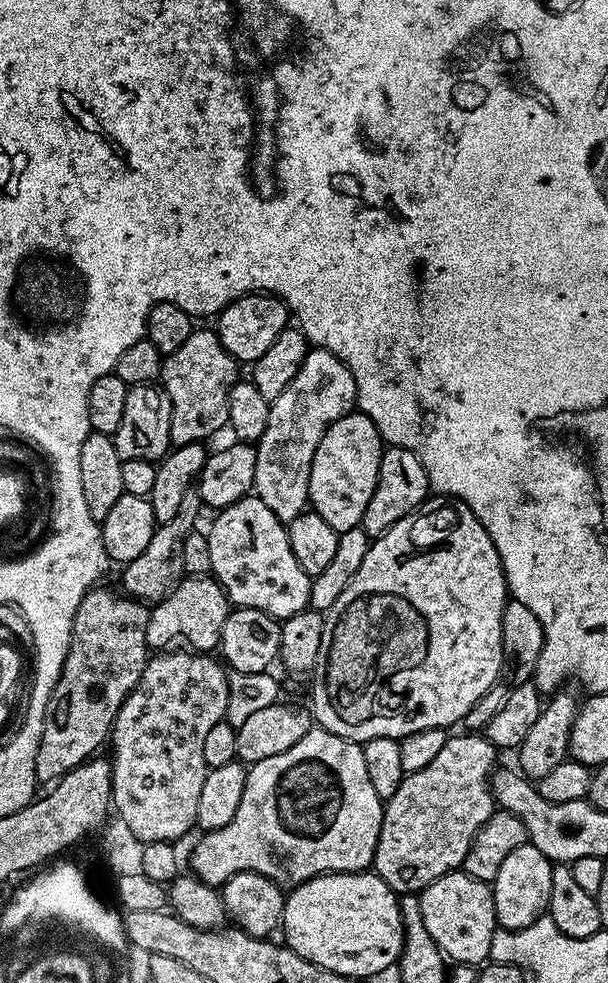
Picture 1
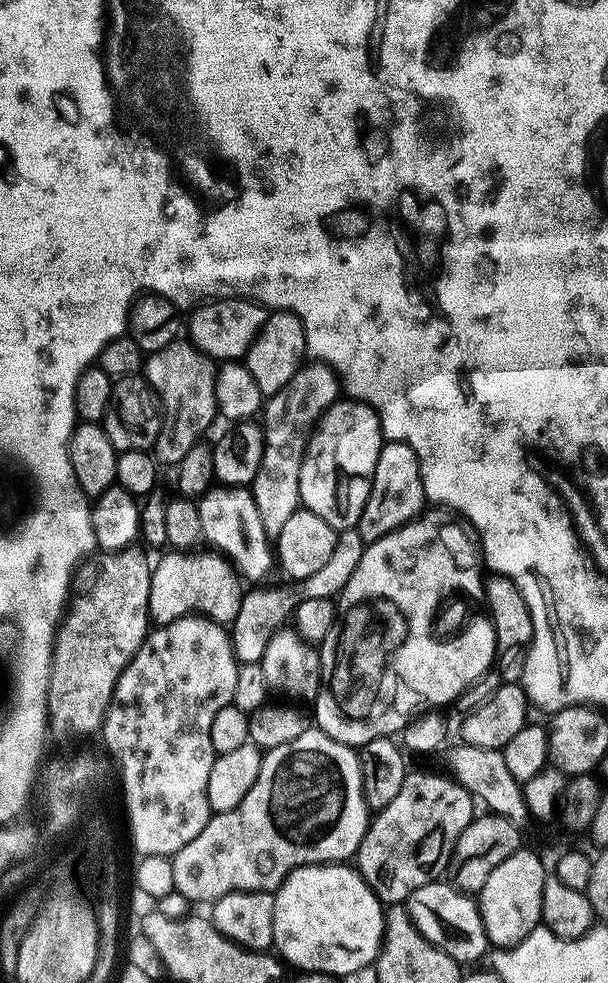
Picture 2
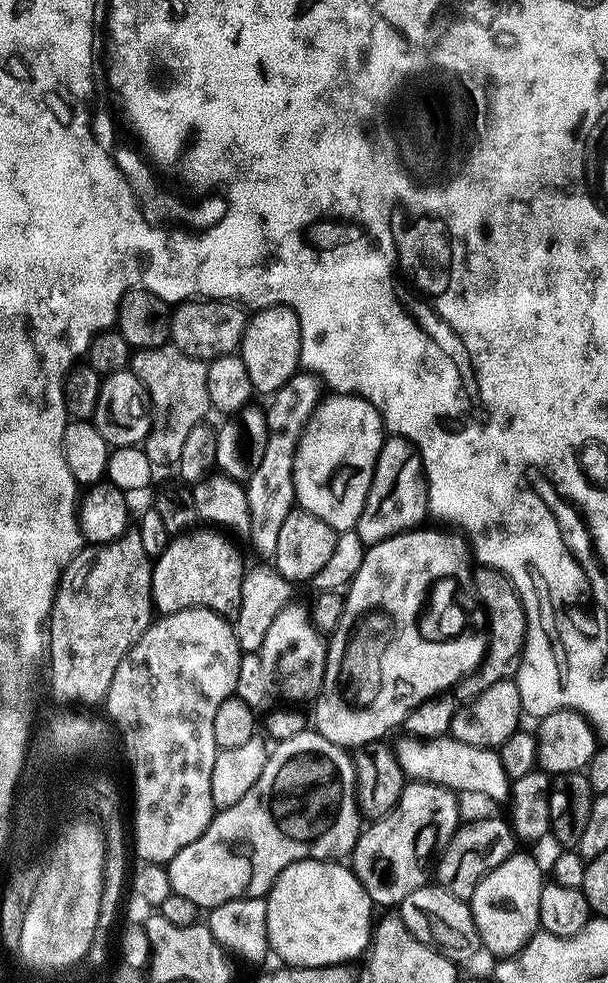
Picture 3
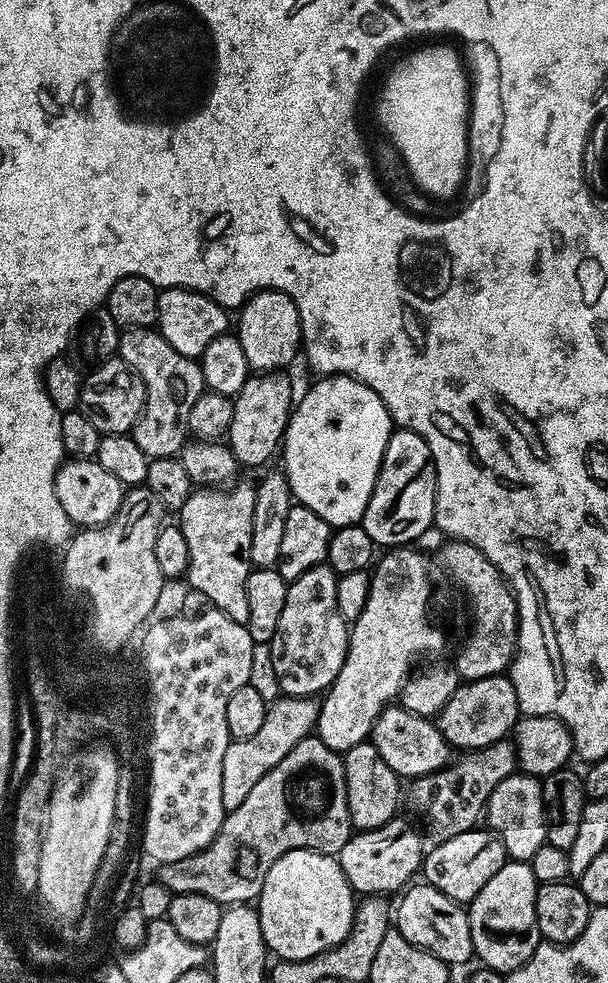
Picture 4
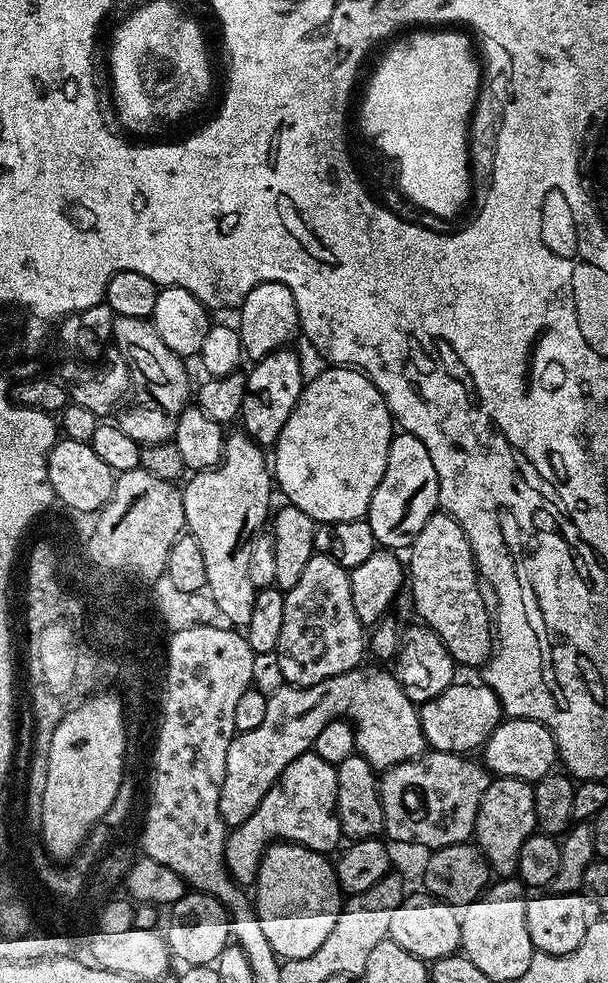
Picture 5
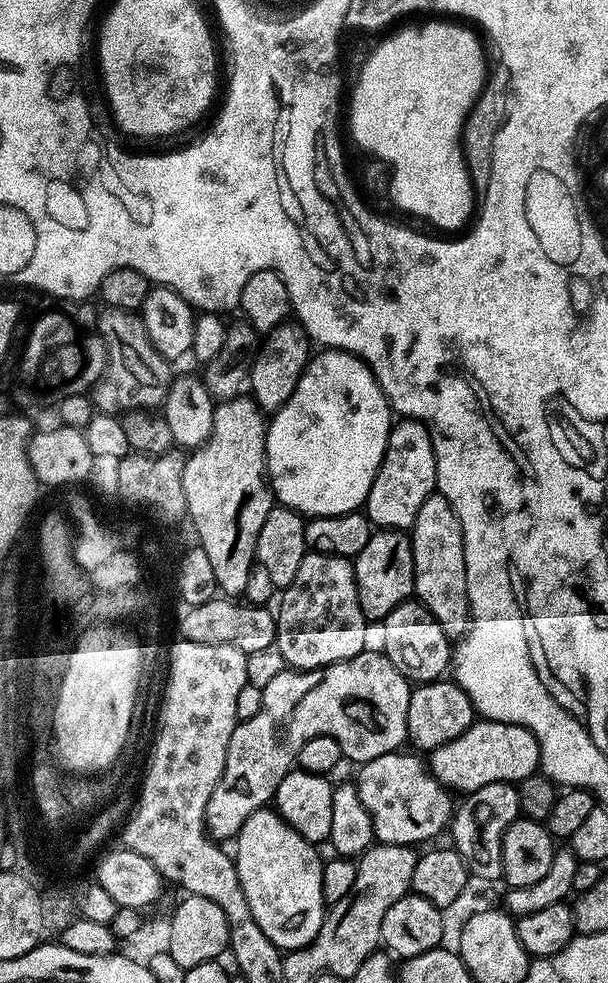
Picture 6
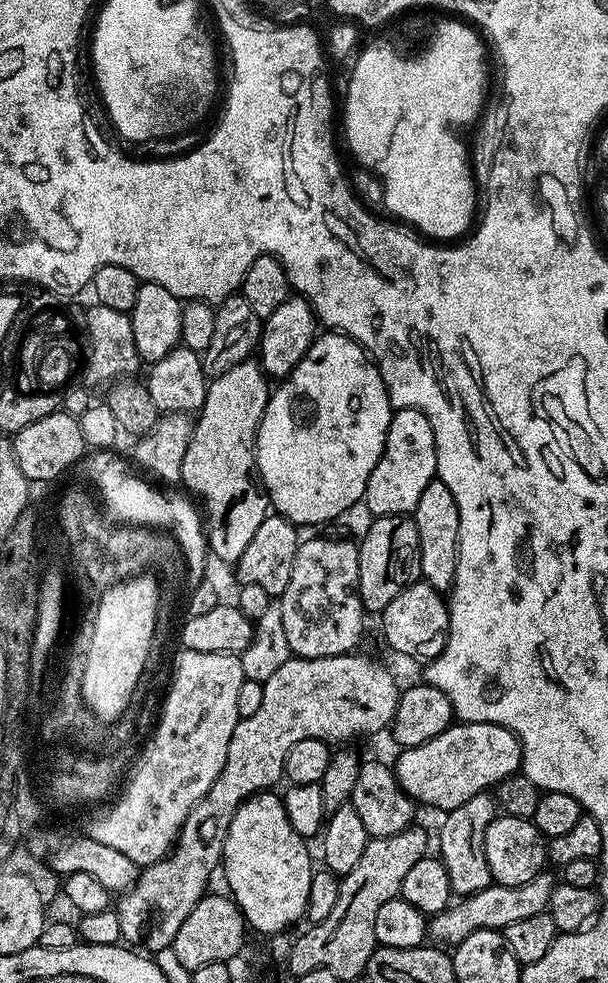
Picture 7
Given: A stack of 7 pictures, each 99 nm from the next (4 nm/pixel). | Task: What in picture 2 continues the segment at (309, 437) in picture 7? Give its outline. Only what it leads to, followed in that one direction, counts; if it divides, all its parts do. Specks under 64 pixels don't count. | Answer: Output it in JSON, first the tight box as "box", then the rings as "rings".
{"box":[300,398,382,530],"rings":[[[341,398],[336,401],[332,407],[324,411],[320,417],[316,427],[312,433],[312,437],[308,440],[308,448],[304,451],[304,461],[302,462],[302,470],[300,471],[300,503],[306,506],[312,512],[318,514],[318,518],[326,518],[326,522],[330,522],[330,526],[337,530],[346,528],[356,528],[359,520],[362,518],[362,510],[364,509],[364,498],[370,494],[370,486],[372,485],[372,466],[378,462],[378,454],[382,447],[382,433],[380,430],[380,420],[374,415],[374,409],[369,404],[362,404],[358,400],[351,398]]]}

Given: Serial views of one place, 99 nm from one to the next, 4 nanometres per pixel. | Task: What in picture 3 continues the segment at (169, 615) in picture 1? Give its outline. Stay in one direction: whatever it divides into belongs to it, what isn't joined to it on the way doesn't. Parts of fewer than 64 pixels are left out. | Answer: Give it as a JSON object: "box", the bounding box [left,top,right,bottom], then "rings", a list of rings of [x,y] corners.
{"box":[152,530,246,617],"rings":[[[189,530],[169,539],[168,549],[155,557],[152,566],[152,599],[157,609],[165,613],[183,608],[209,608],[222,617],[235,617],[240,608],[242,582],[246,563],[240,552],[220,530],[195,532]]]}

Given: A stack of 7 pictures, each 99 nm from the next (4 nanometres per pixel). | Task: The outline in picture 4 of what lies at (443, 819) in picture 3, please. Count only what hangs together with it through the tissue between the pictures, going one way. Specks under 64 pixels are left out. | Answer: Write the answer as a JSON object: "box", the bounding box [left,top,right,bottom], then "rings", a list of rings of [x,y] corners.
{"box":[338,818,425,897],"rings":[[[397,818],[369,832],[357,831],[342,846],[338,859],[353,893],[387,897],[388,892],[399,893],[413,883],[412,875],[421,871],[425,851],[419,834],[403,818]]]}

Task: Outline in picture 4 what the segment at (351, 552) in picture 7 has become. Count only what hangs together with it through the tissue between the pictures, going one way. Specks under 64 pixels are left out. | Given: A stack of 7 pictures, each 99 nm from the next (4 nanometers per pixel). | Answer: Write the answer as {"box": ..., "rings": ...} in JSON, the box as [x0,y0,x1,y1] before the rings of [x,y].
{"box":[270,566,350,697],"rings":[[[321,566],[306,570],[306,574],[302,574],[298,579],[289,583],[286,606],[282,606],[282,618],[278,618],[276,632],[270,641],[274,674],[284,696],[319,697],[327,692],[334,678],[338,678],[338,670],[342,666],[344,652],[348,648],[350,624],[338,610],[337,579],[337,573],[331,568]]]}

